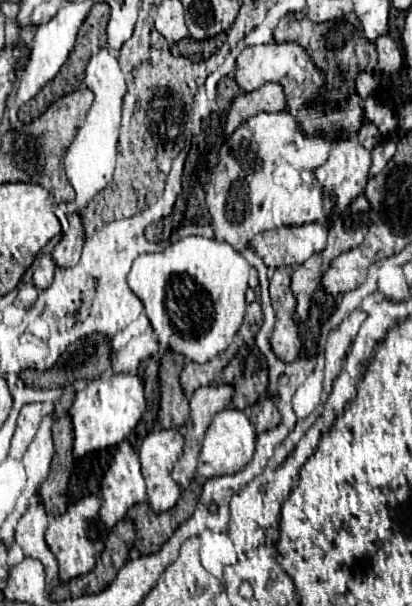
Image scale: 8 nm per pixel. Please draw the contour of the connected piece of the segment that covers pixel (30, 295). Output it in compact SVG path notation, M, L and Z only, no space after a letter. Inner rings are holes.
M21 283L21 285L19 285L19 295L17 295L17 299L21 301L21 305L23 305L25 309L29 309L29 307L35 303L35 299L37 299L37 289L35 289L35 285L33 285L33 283Z

